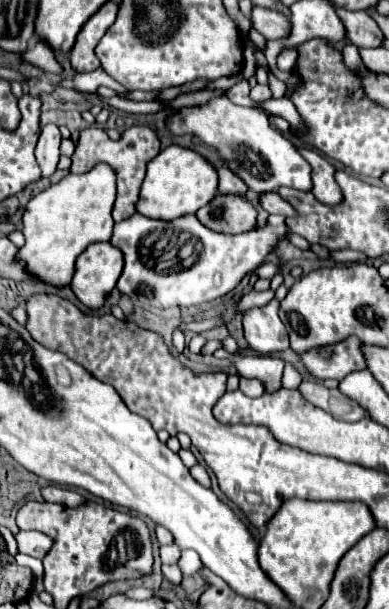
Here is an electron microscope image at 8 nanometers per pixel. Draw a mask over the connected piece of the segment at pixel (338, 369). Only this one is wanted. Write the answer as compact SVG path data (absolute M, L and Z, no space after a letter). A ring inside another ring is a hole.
M351 336L333 346L309 350L309 352L301 354L301 360L307 366L309 374L319 380L325 380L325 378L343 380L347 374L367 368L361 346L363 346L363 342L359 338Z

